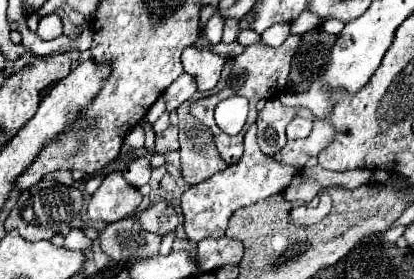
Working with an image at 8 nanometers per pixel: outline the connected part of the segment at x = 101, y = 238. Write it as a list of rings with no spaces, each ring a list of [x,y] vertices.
[[[136,217],[108,223],[98,233],[98,243],[106,255],[120,263],[134,263],[142,257],[158,255],[160,237],[142,229]]]

